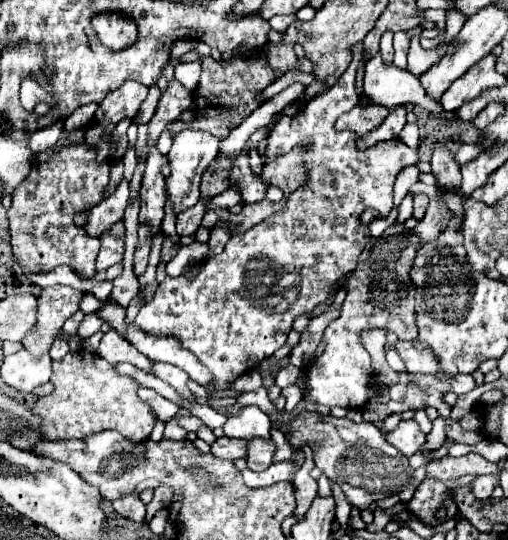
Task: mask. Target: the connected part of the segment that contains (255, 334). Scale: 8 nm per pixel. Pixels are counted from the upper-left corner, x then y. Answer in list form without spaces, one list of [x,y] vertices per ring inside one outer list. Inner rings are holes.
[[[362,41],[354,43],[354,45],[350,47],[352,61],[350,61],[348,69],[340,75],[340,79],[338,79],[338,81],[336,81],[336,83],[322,95],[318,95],[310,100],[306,104],[306,113],[296,117],[283,116],[282,119],[276,123],[276,127],[273,127],[268,134],[268,149],[266,149],[266,155],[264,155],[264,161],[266,161],[266,163],[270,163],[270,161],[278,159],[280,155],[288,153],[288,151],[294,149],[294,145],[298,145],[300,141],[304,141],[304,139],[310,141],[308,149],[302,153],[302,157],[306,159],[308,169],[310,169],[310,177],[308,177],[308,181],[306,181],[302,187],[298,187],[298,189],[288,197],[286,207],[284,207],[278,215],[268,217],[266,221],[262,221],[260,225],[252,227],[250,231],[246,231],[246,233],[242,233],[242,235],[234,235],[234,237],[230,237],[230,241],[226,243],[224,251],[222,251],[220,255],[212,257],[210,261],[204,261],[204,263],[200,265],[200,273],[198,273],[192,281],[188,281],[188,277],[184,277],[184,275],[180,275],[180,277],[176,277],[176,279],[166,277],[164,283],[160,283],[160,285],[156,287],[152,301],[146,303],[146,305],[140,309],[140,313],[138,313],[136,321],[134,321],[134,323],[136,323],[138,327],[142,327],[146,333],[152,333],[152,335],[174,335],[174,337],[178,337],[180,343],[182,343],[182,347],[188,349],[188,351],[192,351],[192,353],[200,359],[200,363],[206,365],[206,367],[214,373],[214,377],[216,377],[216,389],[218,389],[218,391],[220,391],[220,389],[226,389],[228,383],[234,381],[236,377],[240,377],[240,375],[248,373],[250,369],[254,369],[254,365],[258,365],[258,361],[262,361],[262,359],[274,355],[274,353],[286,343],[286,337],[288,337],[288,333],[290,333],[290,329],[292,329],[294,319],[296,319],[298,315],[306,313],[306,311],[312,311],[312,309],[314,309],[316,305],[320,305],[322,301],[326,301],[326,299],[330,297],[330,287],[332,287],[340,277],[344,277],[344,275],[348,275],[350,271],[356,269],[358,257],[360,257],[360,253],[364,251],[366,243],[370,241],[370,231],[368,231],[368,227],[362,225],[362,221],[360,221],[362,213],[364,213],[368,207],[372,207],[372,209],[378,209],[382,215],[388,215],[390,209],[394,207],[394,205],[392,205],[392,187],[394,187],[396,175],[398,175],[406,165],[414,165],[414,163],[416,163],[416,151],[410,149],[408,145],[404,145],[400,139],[382,141],[382,143],[376,143],[374,147],[368,147],[368,149],[360,151],[360,149],[356,149],[354,137],[352,137],[350,133],[346,133],[346,131],[336,131],[336,129],[334,129],[334,121],[336,121],[340,115],[355,107],[360,100],[360,96],[356,95],[356,89],[354,89],[354,75],[356,75],[356,67],[358,67],[358,63],[360,63],[360,59],[362,59],[362,51],[364,51],[364,43],[362,43]],[[260,259],[268,259],[268,261],[270,261],[270,267],[260,267]],[[246,277],[252,277],[252,279],[256,277],[256,281],[260,281],[260,283],[256,283],[256,289],[252,289],[252,291],[246,289]],[[274,297],[282,297],[282,305],[270,305],[270,299],[274,299]]]

